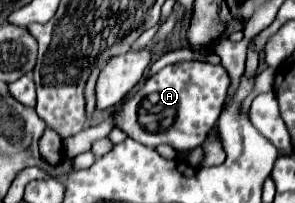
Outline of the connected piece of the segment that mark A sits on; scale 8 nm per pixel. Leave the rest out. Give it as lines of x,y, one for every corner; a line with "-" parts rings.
180,61
166,65
162,71
146,79
116,117
116,123
128,137
142,145
158,147
162,143
176,151
196,149
204,143
208,131
216,125
230,77
222,65
210,65
200,61

